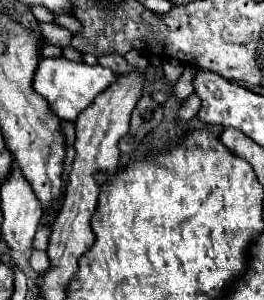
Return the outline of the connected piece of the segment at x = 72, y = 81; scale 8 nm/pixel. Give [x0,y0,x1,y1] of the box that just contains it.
[33,57,117,121]

